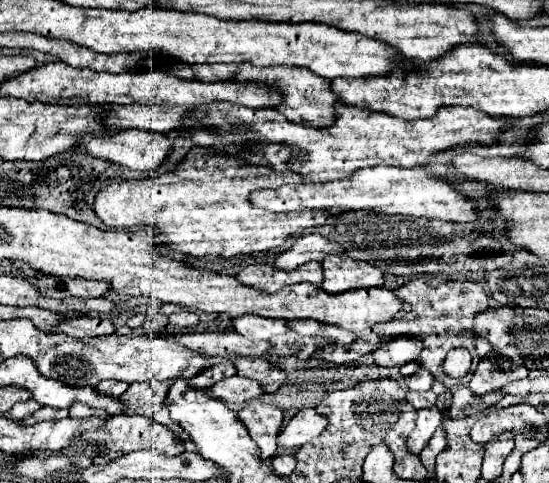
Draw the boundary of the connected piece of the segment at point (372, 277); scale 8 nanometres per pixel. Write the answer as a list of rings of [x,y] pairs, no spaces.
[[[329,256],[323,260],[323,270],[325,270],[323,290],[329,294],[341,294],[347,290],[385,284],[385,274],[377,266],[353,258]]]

